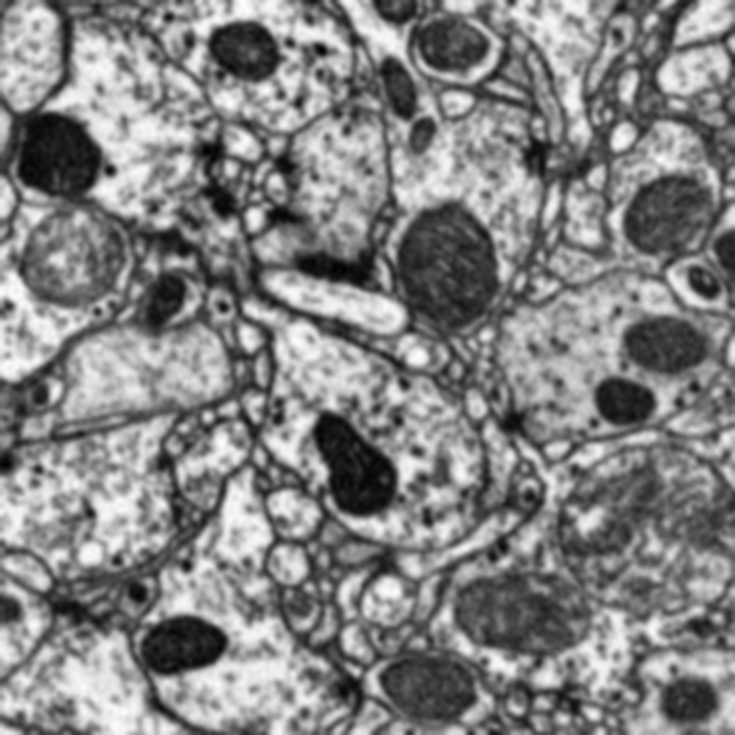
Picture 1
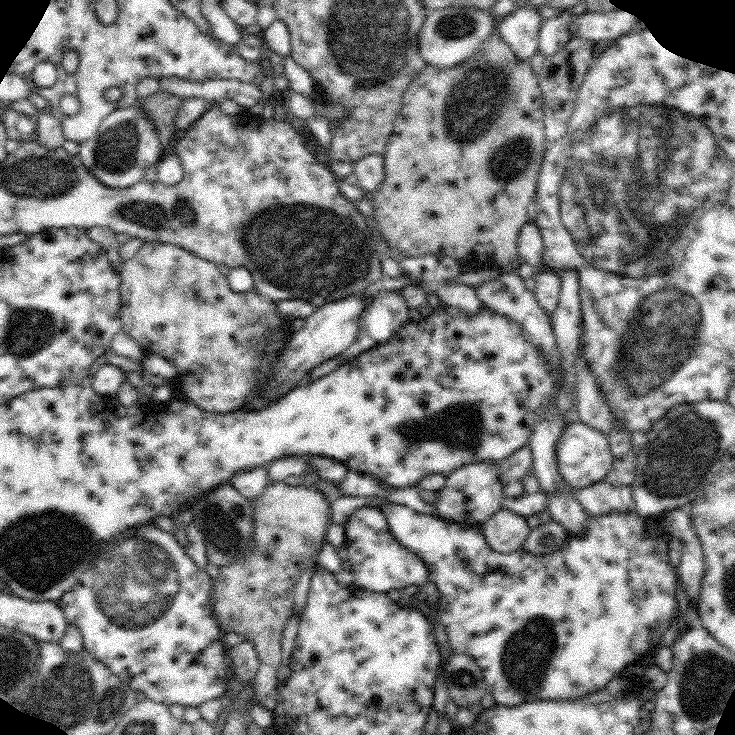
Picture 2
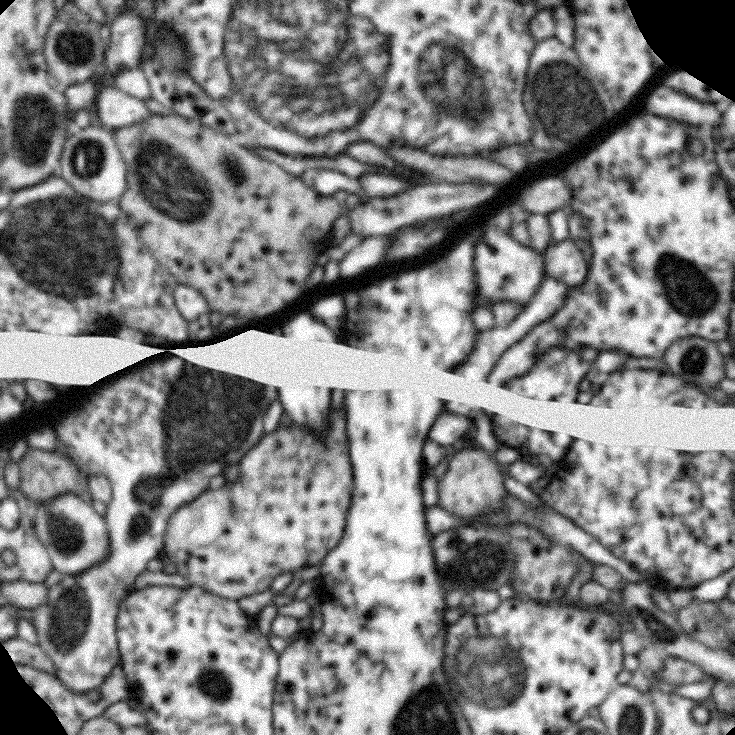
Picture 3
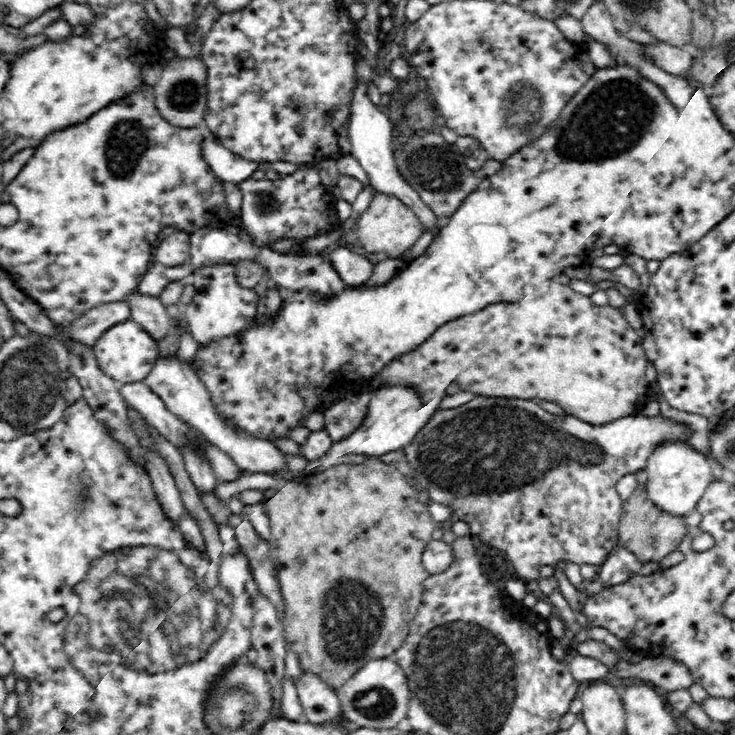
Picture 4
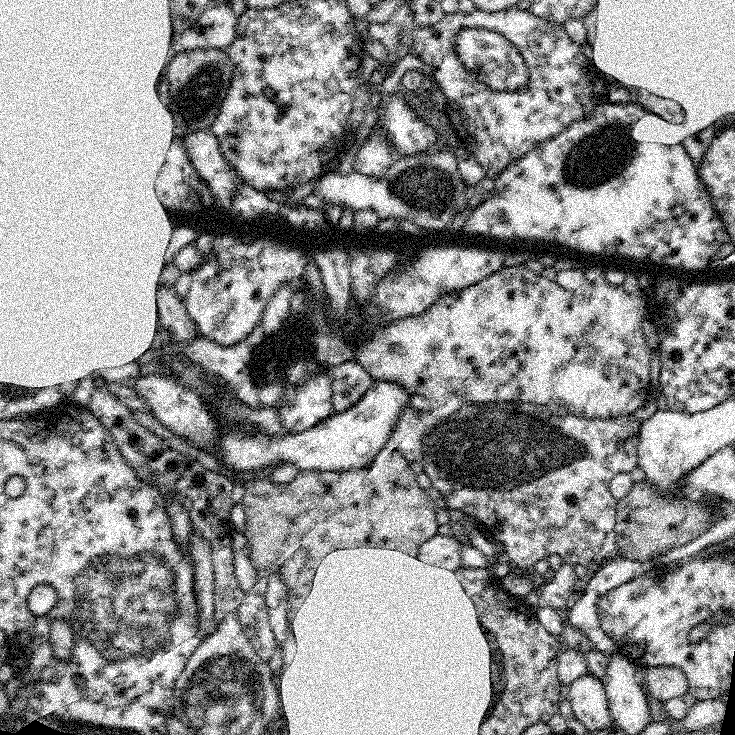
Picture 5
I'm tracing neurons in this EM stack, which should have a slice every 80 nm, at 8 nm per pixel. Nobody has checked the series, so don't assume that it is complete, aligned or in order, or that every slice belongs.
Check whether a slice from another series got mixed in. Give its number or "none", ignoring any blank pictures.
none

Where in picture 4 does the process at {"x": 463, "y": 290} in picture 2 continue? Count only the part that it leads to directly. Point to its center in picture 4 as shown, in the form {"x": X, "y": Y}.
{"x": 171, "y": 378}

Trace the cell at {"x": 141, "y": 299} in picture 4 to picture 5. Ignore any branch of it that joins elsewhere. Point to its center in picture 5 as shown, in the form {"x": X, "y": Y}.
{"x": 172, "y": 314}

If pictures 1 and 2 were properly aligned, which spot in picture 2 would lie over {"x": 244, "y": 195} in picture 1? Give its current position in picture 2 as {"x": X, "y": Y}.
{"x": 157, "y": 398}

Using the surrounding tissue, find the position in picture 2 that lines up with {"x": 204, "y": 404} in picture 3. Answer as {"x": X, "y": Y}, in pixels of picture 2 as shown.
{"x": 285, "y": 240}

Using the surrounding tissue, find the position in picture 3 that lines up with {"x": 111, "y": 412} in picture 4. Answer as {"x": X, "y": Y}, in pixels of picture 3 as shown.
{"x": 497, "y": 155}

